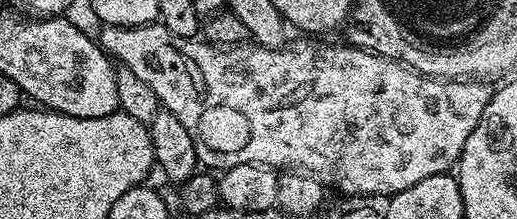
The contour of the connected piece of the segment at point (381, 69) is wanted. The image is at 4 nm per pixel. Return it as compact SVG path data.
M156 21L153 23L146 23L144 27L108 27L102 28L103 32L97 35L97 42L100 47L107 53L108 56L120 59L122 66L126 70L131 71L137 77L141 77L141 81L145 81L149 85L149 89L153 89L153 93L159 98L160 104L174 113L181 121L185 129L188 130L189 137L192 138L192 143L195 146L196 157L198 162L204 168L215 169L211 167L219 167L218 169L226 169L233 165L245 165L246 163L260 163L263 167L273 167L283 173L298 173L301 175L309 175L312 179L316 179L319 183L323 184L324 188L331 189L331 187L340 187L347 195L383 195L382 197L390 197L401 193L401 189L409 189L409 185L417 185L417 181L425 181L425 177L433 177L434 175L441 175L450 172L452 168L458 164L459 154L465 149L465 141L469 141L469 133L473 133L473 129L477 129L477 125L481 121L481 117L487 112L487 103L491 100L493 94L493 87L487 83L474 83L474 78L463 79L435 79L431 75L422 75L421 72L415 71L412 67L407 67L406 64L399 62L398 59L386 59L380 55L374 55L371 51L365 51L361 47L352 47L350 45L342 45L338 47L335 43L294 43L288 42L282 47L262 47L259 43L248 41L246 43L237 43L234 45L216 45L206 41L200 41L198 38L192 37L190 39L182 39L173 33L169 33L169 29L165 29L163 24Z

